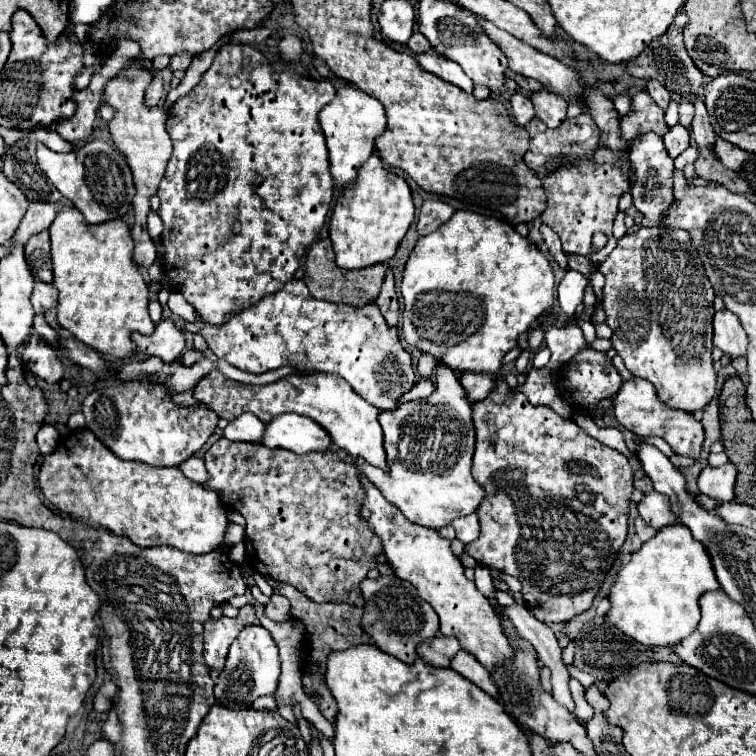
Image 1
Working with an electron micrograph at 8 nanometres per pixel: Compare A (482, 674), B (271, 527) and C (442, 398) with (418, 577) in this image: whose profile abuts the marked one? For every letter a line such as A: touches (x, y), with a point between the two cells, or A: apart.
A: touches (476, 660)
B: touches (366, 519)
C: touches (395, 505)

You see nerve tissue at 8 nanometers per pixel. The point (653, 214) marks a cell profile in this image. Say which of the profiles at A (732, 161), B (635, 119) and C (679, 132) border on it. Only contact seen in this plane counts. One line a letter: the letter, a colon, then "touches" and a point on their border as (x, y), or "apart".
A: apart
B: touches (646, 132)
C: touches (666, 149)

